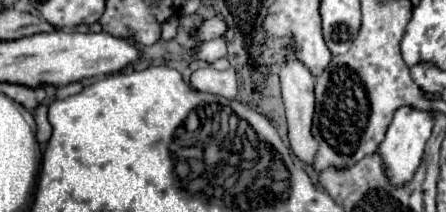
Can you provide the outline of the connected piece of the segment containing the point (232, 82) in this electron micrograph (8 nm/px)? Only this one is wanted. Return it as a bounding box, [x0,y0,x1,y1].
[188,68,238,100]

